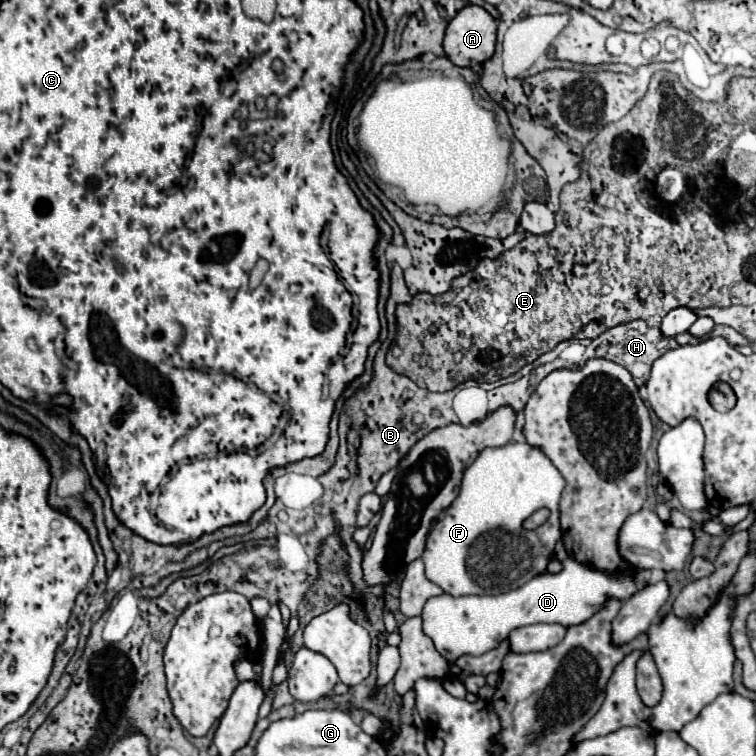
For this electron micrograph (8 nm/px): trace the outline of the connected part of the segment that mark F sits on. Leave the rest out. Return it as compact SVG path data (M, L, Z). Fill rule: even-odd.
M508 443L496 449L484 449L478 459L464 471L460 493L446 509L444 517L432 527L422 561L426 565L426 579L442 587L444 593L460 595L500 595L522 587L532 577L546 571L556 541L562 537L558 521L558 501L564 489L564 477L552 465L552 461L526 443ZM538 509L550 509L550 517L534 531L522 527L522 523Z

